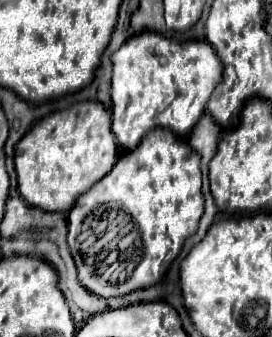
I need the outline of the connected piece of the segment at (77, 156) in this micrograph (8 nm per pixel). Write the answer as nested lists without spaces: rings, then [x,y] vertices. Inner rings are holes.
[[[80,101],[40,119],[16,145],[18,191],[24,201],[46,211],[70,211],[74,199],[102,179],[118,161],[120,147],[110,131],[110,119],[110,111],[94,101]]]

